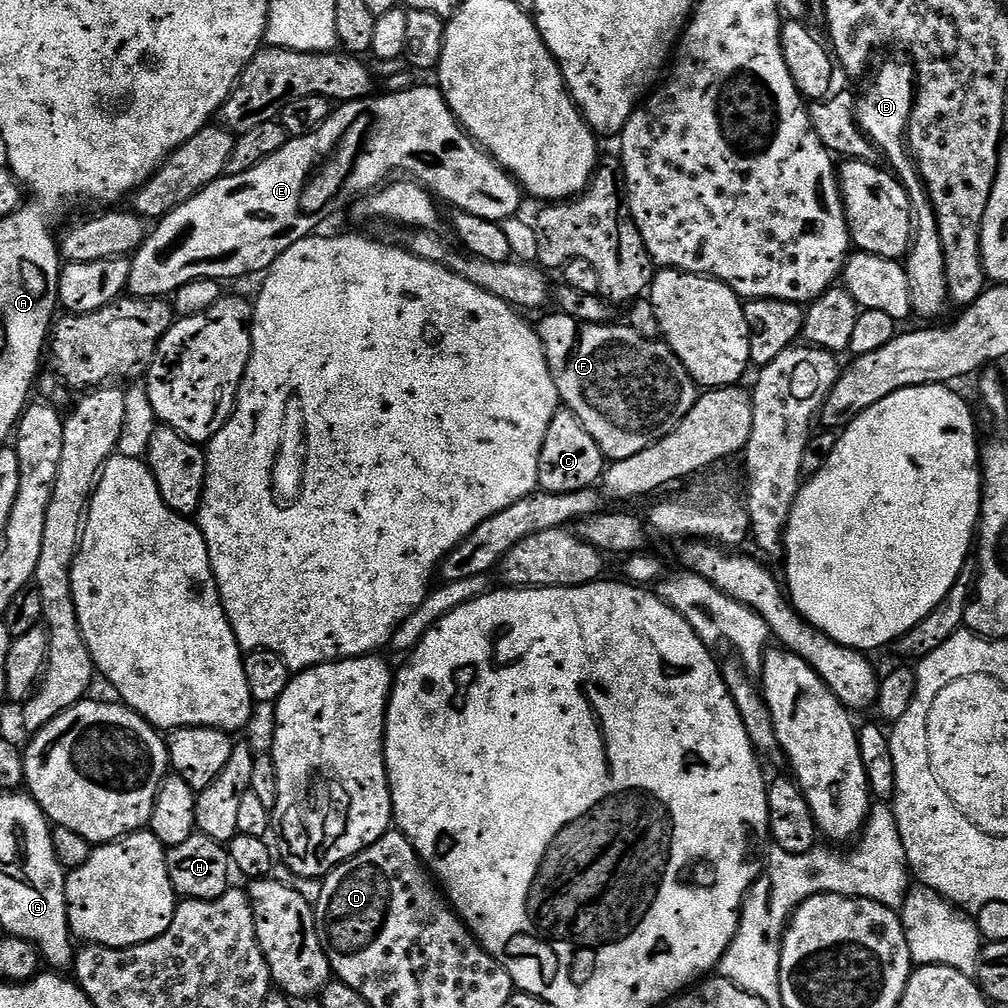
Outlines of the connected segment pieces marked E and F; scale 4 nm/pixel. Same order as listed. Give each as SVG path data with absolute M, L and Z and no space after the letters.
M413 86L405 92L389 91L386 96L373 94L363 100L350 100L341 103L339 106L333 107L330 115L326 118L326 122L322 126L318 126L318 130L314 130L305 136L293 136L289 139L286 146L282 146L282 150L278 150L278 154L274 154L270 158L266 158L266 162L262 162L258 166L254 166L254 170L246 170L246 174L238 174L237 176L221 176L210 186L206 186L194 198L190 198L185 204L179 204L173 212L169 212L149 231L148 237L136 253L131 257L132 265L130 266L130 278L128 279L127 295L139 296L142 300L151 300L153 298L168 298L176 293L179 288L186 286L186 282L194 282L195 280L218 280L227 282L227 280L236 280L239 276L248 276L251 272L263 273L272 267L272 263L290 246L294 246L294 242L298 242L302 238L313 235L317 231L316 228L323 222L327 216L332 216L339 210L340 204L351 205L357 198L363 198L379 189L381 186L387 185L393 178L403 174L405 177L411 178L417 184L423 184L433 197L445 200L448 204L453 204L456 212L465 212L466 214L475 214L477 218L486 218L487 220L495 220L503 222L513 219L517 215L516 212L520 208L520 196L522 197L522 189L516 183L515 176L511 176L509 172L503 168L493 156L489 156L467 132L464 127L456 121L456 116L448 109L448 103L444 100L444 93L439 87L419 88Z
M552 310L544 315L548 314L549 316L541 318L540 324L537 323L535 329L538 335L540 335L542 346L546 350L546 362L550 366L550 374L554 378L554 386L558 390L563 407L567 411L573 412L578 418L578 422L582 422L586 434L590 434L590 438L594 438L594 442L598 442L600 451L604 453L609 461L631 458L633 454L639 454L642 450L646 450L646 446L666 438L666 434L670 434L678 426L678 422L682 422L682 418L686 418L686 414L690 414L690 410L694 406L698 395L698 385L692 379L692 375L686 370L686 366L682 366L679 358L668 349L667 344L642 338L638 334L634 334L634 330L623 323L620 323L621 325L616 324L617 322L583 324L559 310Z

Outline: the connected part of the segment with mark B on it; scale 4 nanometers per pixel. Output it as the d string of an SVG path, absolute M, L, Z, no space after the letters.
M888 60L876 73L871 73L872 81L864 88L864 93L859 93L856 101L856 121L861 132L867 136L870 143L876 148L881 157L885 156L887 167L891 169L902 187L908 191L908 197L912 203L912 218L914 221L914 231L912 233L912 246L908 250L908 255L903 261L906 270L906 278L910 282L910 302L912 311L920 316L940 316L944 312L944 307L949 307L948 283L946 282L946 254L942 250L942 238L938 234L938 222L936 212L932 208L932 203L928 197L928 191L924 189L924 181L920 179L920 172L916 169L916 161L912 159L906 137L908 134L908 123L912 107L916 104L916 81L918 79L913 65L900 60Z

